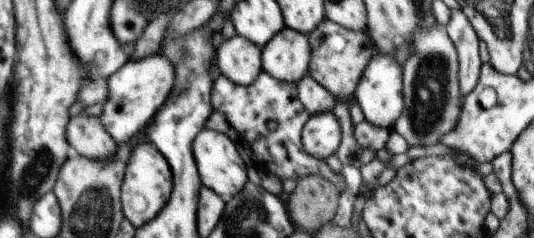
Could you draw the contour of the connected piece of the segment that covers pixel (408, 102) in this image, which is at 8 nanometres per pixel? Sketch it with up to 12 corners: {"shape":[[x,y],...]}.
{"shape":[[444,27],[414,34],[394,129],[433,145],[461,109]]}

